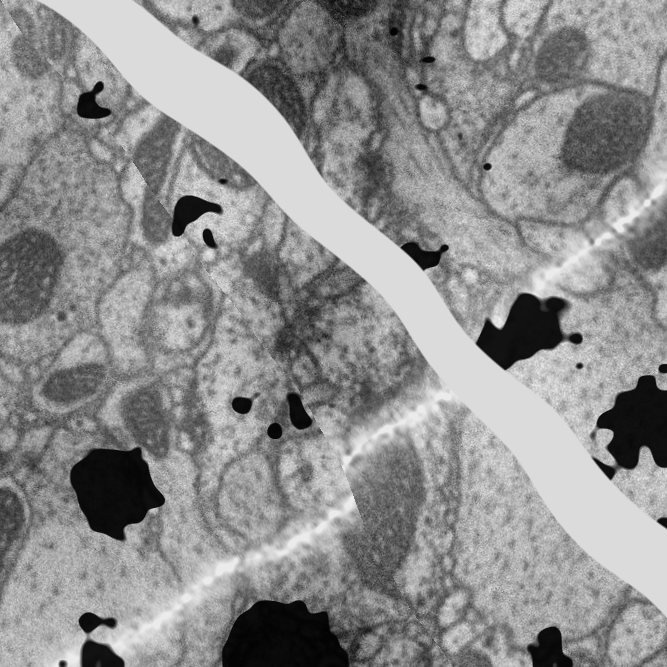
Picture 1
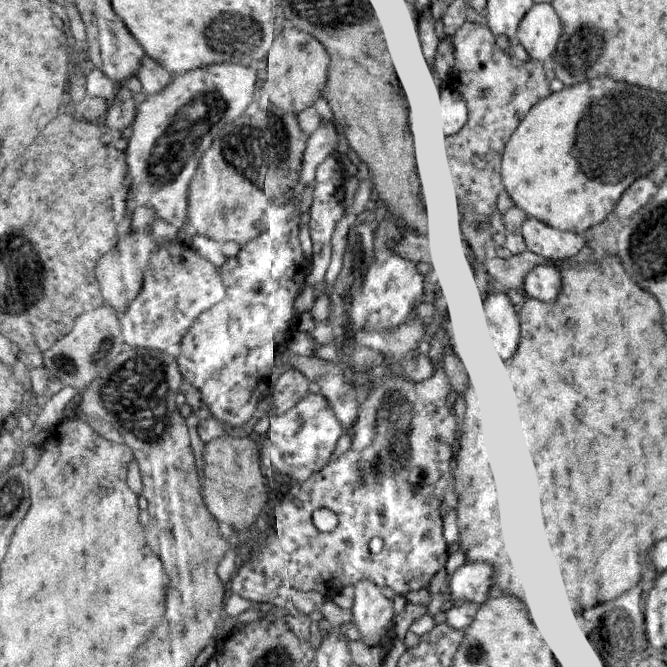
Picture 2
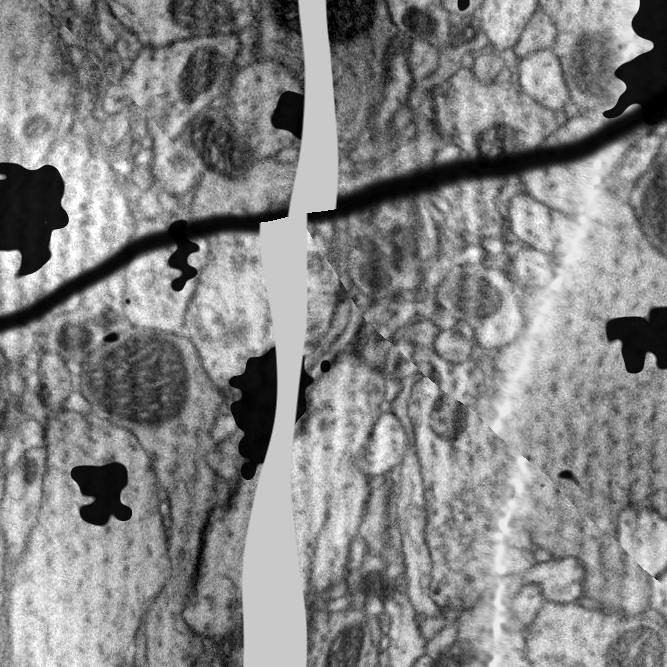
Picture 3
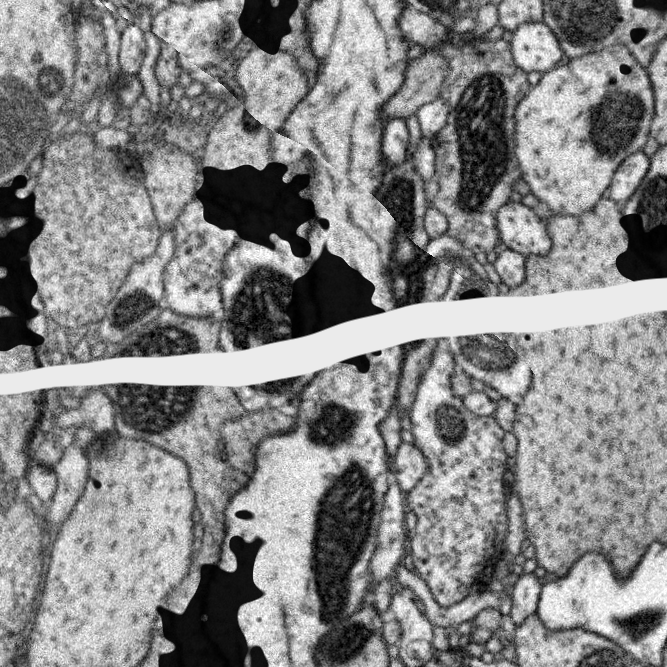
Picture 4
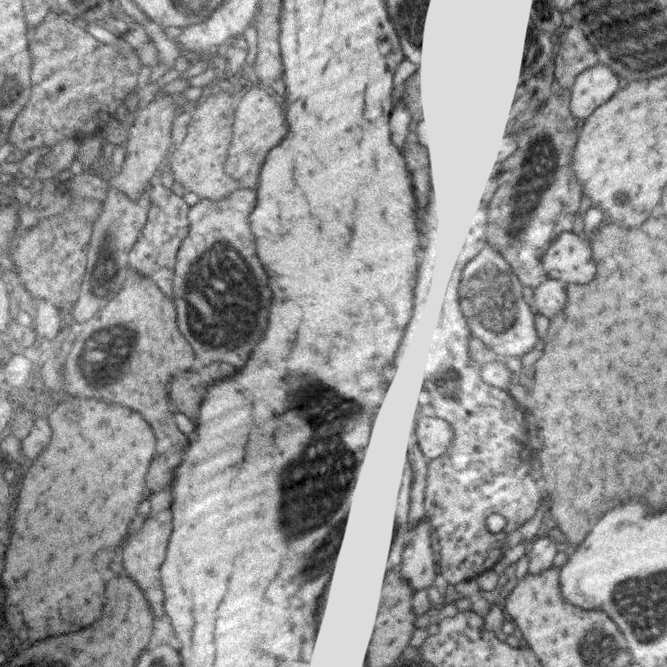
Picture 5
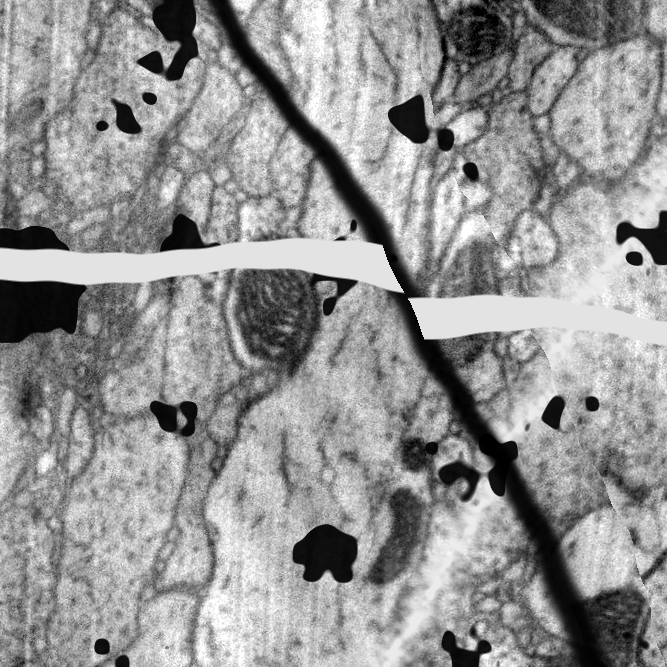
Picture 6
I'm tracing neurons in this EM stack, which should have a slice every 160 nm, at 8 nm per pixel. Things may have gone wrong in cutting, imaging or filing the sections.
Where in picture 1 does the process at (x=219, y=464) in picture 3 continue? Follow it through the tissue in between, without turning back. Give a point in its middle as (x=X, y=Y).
(x=250, y=500)

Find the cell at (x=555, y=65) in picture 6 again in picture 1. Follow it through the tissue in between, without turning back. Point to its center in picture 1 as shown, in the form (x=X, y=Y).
(x=524, y=11)

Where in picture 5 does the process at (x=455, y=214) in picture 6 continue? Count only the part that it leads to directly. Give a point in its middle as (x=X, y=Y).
(x=486, y=474)

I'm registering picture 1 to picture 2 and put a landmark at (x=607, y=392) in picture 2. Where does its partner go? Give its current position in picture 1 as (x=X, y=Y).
(x=614, y=369)

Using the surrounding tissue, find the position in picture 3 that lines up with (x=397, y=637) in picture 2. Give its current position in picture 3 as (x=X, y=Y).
(x=447, y=660)

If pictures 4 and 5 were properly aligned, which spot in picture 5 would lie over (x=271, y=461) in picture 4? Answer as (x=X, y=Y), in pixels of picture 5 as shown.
(x=226, y=427)

